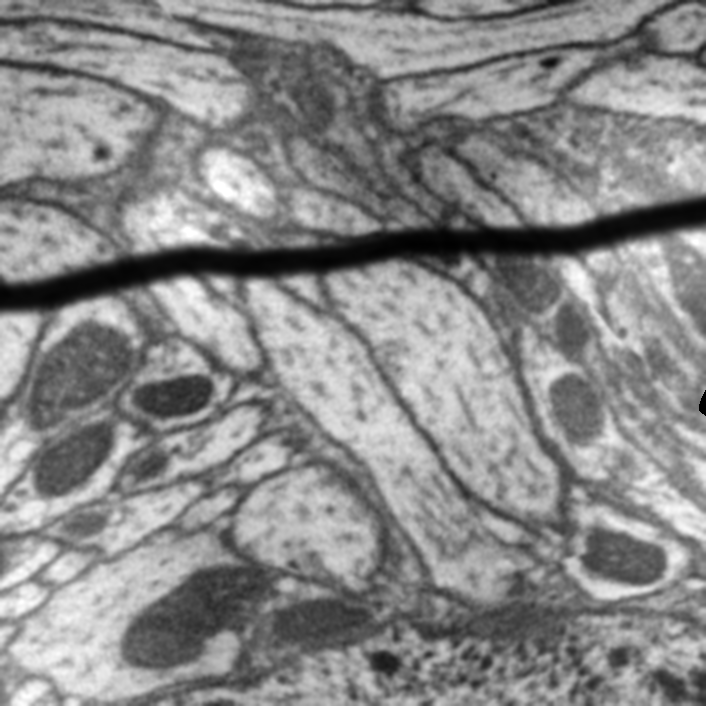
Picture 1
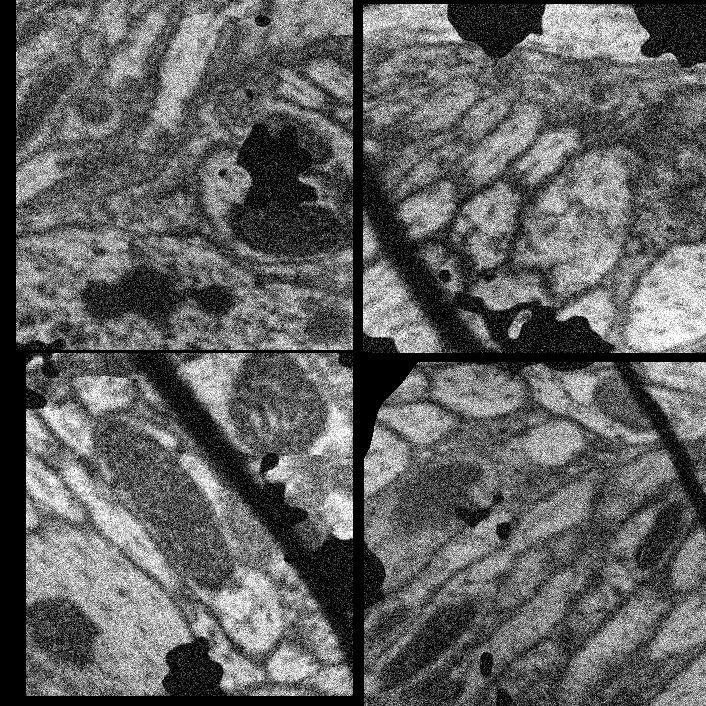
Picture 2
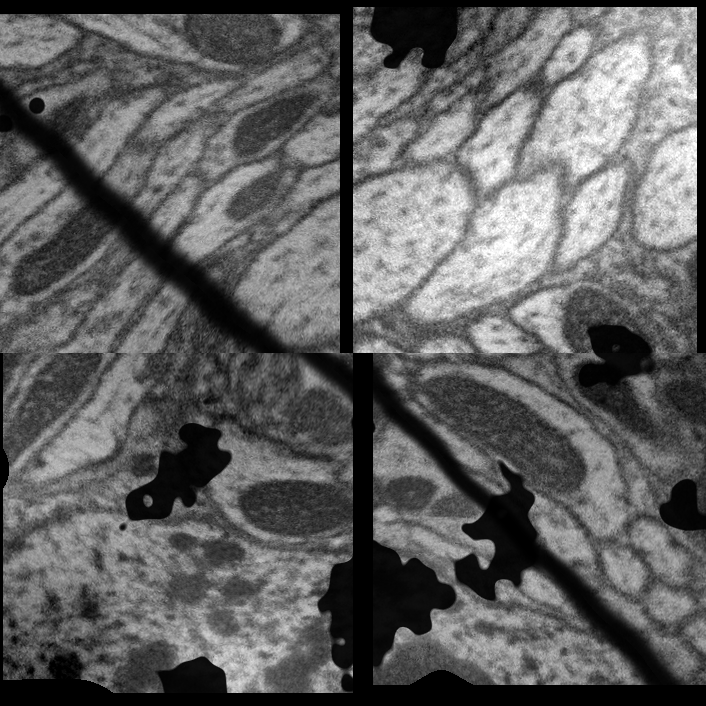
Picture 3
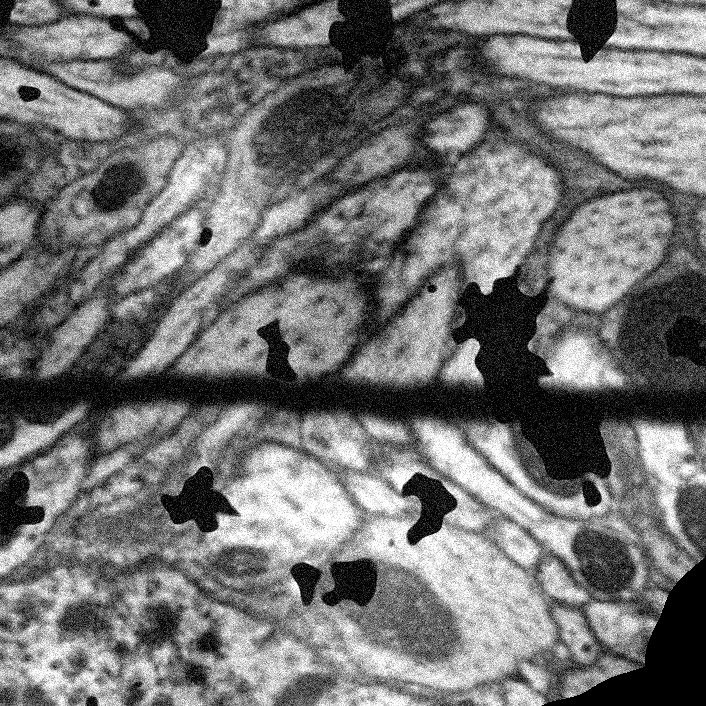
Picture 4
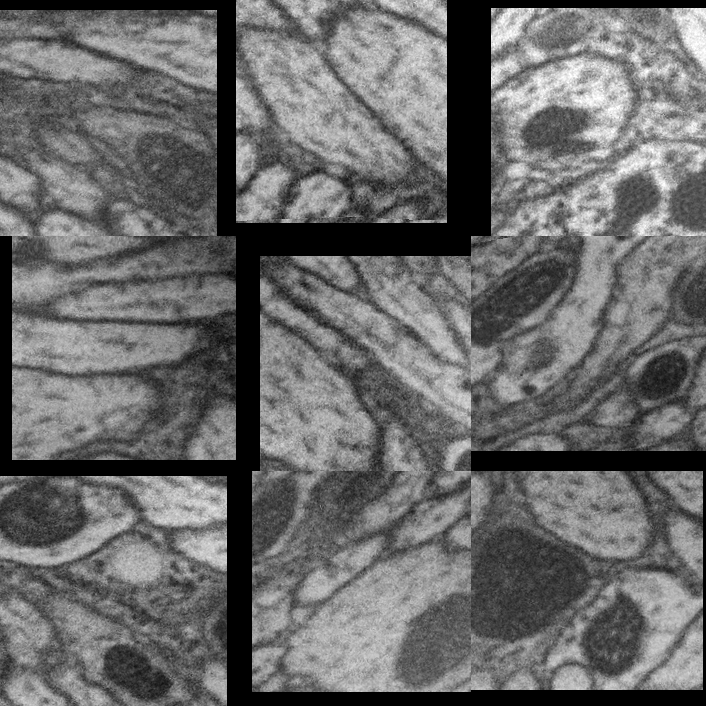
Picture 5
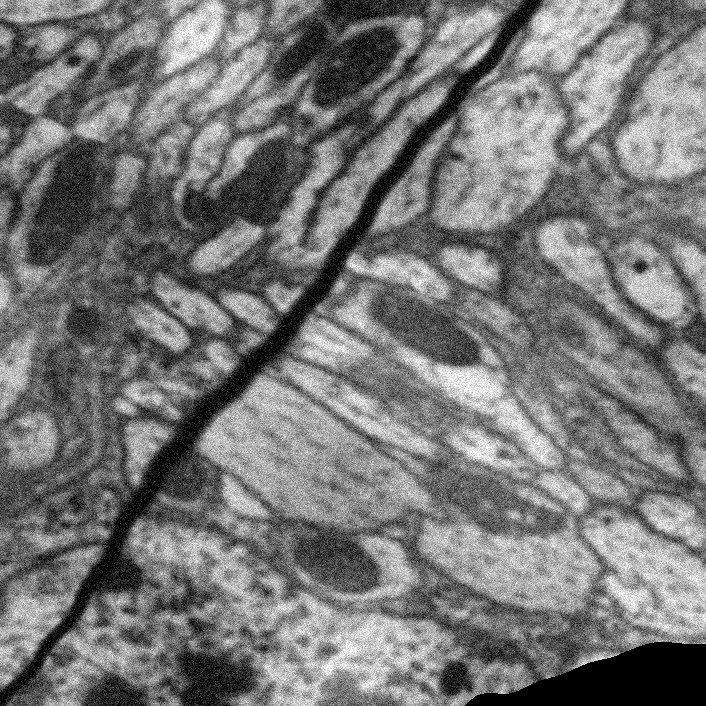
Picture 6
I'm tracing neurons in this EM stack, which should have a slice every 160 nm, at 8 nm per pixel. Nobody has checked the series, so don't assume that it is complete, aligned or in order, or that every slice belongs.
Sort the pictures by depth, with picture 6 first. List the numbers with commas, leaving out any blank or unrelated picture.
6, 3, 2, 5, 4, 1

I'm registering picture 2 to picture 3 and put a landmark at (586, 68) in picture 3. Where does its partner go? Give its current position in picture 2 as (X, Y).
(596, 146)

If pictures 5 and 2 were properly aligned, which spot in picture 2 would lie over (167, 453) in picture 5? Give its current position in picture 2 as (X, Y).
(626, 252)

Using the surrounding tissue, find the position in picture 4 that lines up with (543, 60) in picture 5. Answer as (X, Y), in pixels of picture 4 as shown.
(270, 435)

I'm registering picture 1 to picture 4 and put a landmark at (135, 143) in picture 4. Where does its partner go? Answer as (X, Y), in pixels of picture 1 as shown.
(461, 104)

